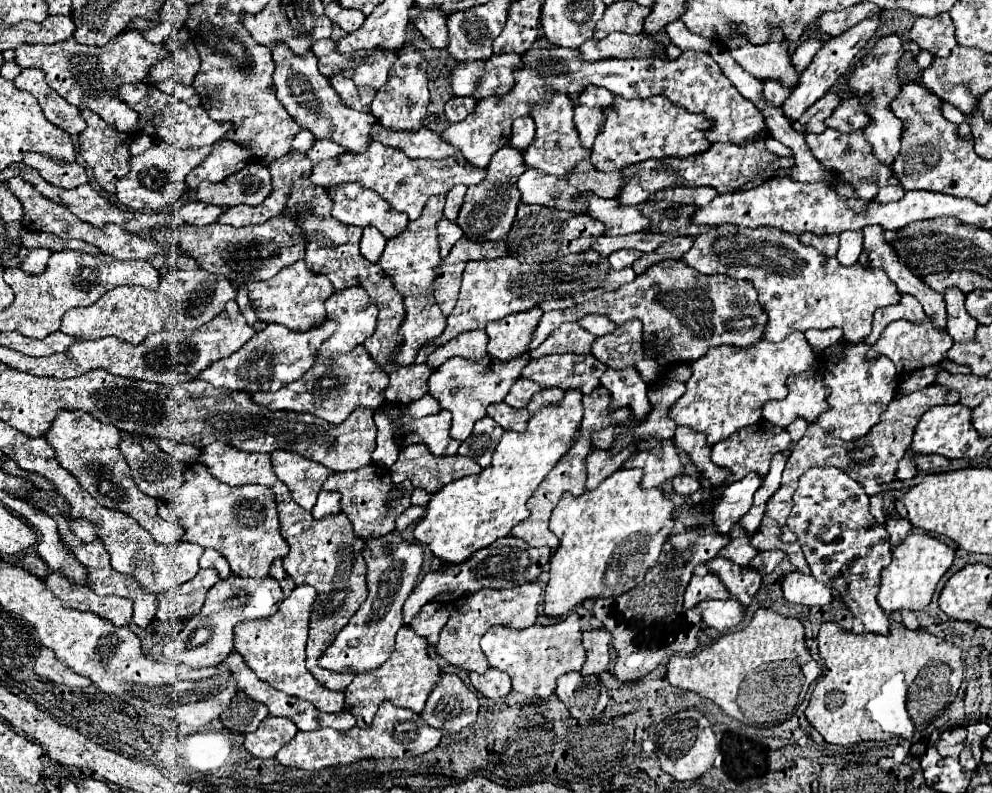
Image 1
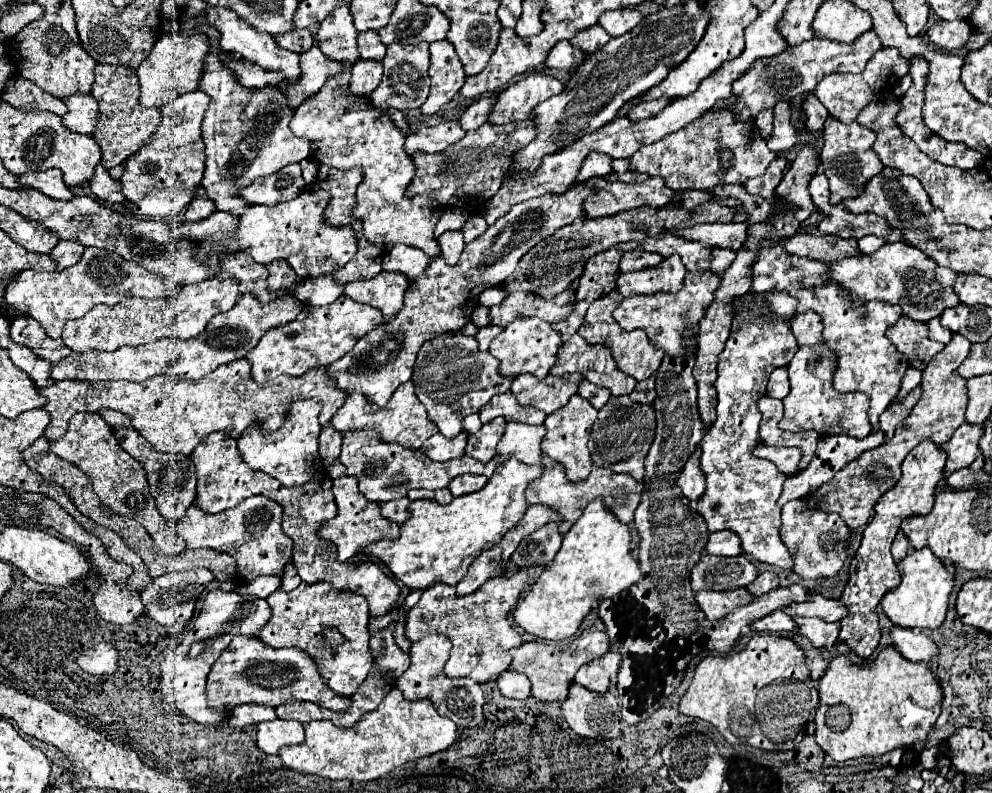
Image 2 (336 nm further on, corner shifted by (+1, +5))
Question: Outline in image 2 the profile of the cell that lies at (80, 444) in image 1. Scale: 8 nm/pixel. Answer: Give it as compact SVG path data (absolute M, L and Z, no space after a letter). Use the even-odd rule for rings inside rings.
M97 412L75 414L69 420L67 434L61 440L51 442L51 452L83 470L89 476L93 490L101 498L101 502L115 514L139 522L165 554L179 554L185 550L185 542L175 532L175 526L159 514L155 500L149 494L149 484L141 464L121 448L119 440L115 440L113 428Z

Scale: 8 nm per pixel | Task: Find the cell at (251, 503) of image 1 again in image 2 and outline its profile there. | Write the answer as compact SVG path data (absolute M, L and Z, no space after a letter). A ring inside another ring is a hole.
M249 496L239 506L219 514L207 514L193 504L187 508L185 518L175 526L187 548L213 548L233 556L237 562L239 582L249 582L265 574L281 576L283 566L293 556L293 540L289 540L289 536L281 530L281 512L283 508L275 500L267 496Z

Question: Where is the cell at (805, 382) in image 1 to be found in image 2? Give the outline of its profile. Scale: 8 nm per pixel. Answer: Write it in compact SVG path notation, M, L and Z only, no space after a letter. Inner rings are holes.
M809 310L803 314L795 314L791 318L791 328L799 340L799 350L787 366L791 392L783 398L785 414L779 422L781 430L801 432L815 430L819 436L847 434L855 438L865 438L871 432L871 424L867 418L869 398L865 394L841 394L833 388L833 370L837 364L835 354L821 340L821 318L817 312Z

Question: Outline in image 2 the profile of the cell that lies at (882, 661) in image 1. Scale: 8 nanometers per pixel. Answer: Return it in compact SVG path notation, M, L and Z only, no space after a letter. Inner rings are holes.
M893 646L883 648L875 660L853 664L847 656L839 654L831 660L827 672L819 678L819 708L815 714L815 742L837 762L859 758L865 754L881 756L899 746L913 746L927 738L933 722L941 714L943 690L923 662L905 660Z

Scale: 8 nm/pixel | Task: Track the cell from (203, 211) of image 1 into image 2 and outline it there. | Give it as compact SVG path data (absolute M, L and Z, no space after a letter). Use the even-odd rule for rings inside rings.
M195 198L185 212L185 220L193 222L193 220L203 220L207 218L211 212L215 212L215 204L209 198Z

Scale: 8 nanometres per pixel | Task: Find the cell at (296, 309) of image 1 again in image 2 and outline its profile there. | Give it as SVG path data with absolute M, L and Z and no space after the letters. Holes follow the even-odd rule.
M273 260L267 264L269 278L267 278L267 288L269 292L287 292L295 294L297 286L303 282L299 276L295 276L295 270L287 264L287 260Z

